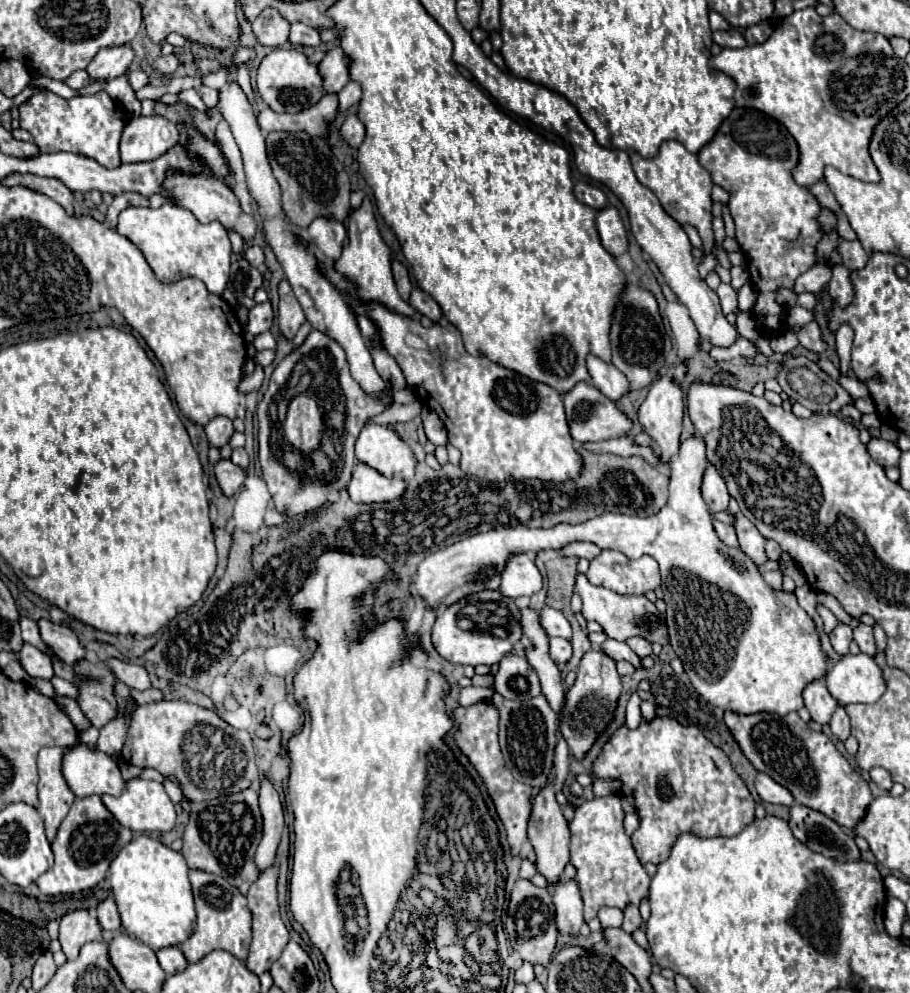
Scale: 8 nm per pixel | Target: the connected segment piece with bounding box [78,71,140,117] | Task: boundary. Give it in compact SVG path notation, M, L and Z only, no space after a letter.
M128 71L108 83L92 83L88 87L82 87L78 91L78 95L94 95L98 91L106 91L130 117L138 117L140 115L140 101L134 93L134 89L128 83Z

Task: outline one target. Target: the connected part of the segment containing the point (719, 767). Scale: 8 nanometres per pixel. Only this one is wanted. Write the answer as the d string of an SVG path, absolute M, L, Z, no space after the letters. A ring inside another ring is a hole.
M656 717L654 721L642 725L636 731L620 727L610 743L604 745L600 757L594 763L596 777L616 777L622 781L622 795L636 797L636 811L640 815L640 829L632 835L634 851L642 865L662 863L668 859L674 841L682 833L692 833L696 837L732 837L738 835L748 823L754 821L754 799L746 789L744 781L734 773L728 757L722 749L714 747L698 727L684 727L676 719Z

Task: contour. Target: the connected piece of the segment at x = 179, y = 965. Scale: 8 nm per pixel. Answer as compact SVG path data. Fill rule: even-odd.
M164 947L156 953L158 957L158 963L160 967L168 973L168 975L174 975L176 971L184 971L184 967L188 965L186 957L182 955L182 951L178 947Z

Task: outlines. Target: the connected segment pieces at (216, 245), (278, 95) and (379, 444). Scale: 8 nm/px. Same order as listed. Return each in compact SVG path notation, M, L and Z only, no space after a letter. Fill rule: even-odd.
M164 203L158 209L128 207L118 217L118 233L130 239L146 257L160 283L176 283L186 277L200 279L214 295L222 295L230 271L230 239L216 221L204 225L188 209Z
M276 49L266 55L258 67L256 89L262 101L276 113L298 113L316 105L324 95L318 67L310 65L308 57L296 49Z
M366 425L356 441L356 459L382 475L412 479L416 457L402 437L384 425Z

